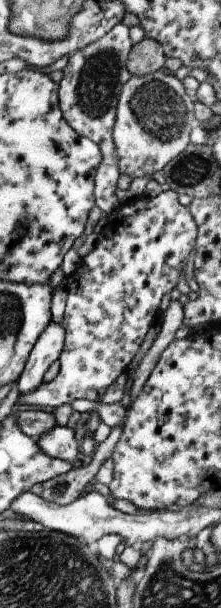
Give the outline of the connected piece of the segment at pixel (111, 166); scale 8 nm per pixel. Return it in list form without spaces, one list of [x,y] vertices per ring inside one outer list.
[[[115,24],[106,34],[74,51],[63,67],[62,78],[57,84],[58,106],[62,118],[78,136],[96,143],[101,152],[102,162],[95,168],[93,197],[94,205],[104,214],[114,212],[121,205],[114,195],[116,180],[121,173],[117,167],[117,154],[111,130],[115,121],[115,106],[122,85],[130,76],[125,62],[132,44],[128,37],[128,27]]]

